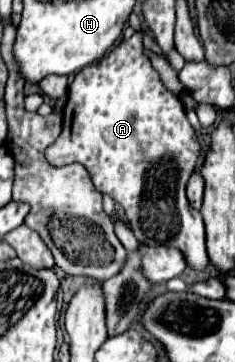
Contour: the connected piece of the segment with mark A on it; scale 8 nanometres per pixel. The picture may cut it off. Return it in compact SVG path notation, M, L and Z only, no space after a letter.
M136 32L132 38L128 40L120 40L98 64L92 64L92 66L86 66L82 68L74 82L70 84L68 88L67 102L65 104L62 116L62 132L60 138L46 150L46 158L50 164L56 164L56 166L64 166L64 164L74 164L74 162L80 162L86 166L86 170L90 172L92 176L92 182L94 186L104 194L110 194L124 210L126 210L126 218L128 218L128 224L134 232L134 236L138 238L138 242L146 244L146 246L172 246L172 248L178 248L184 256L186 256L186 262L188 266L194 266L198 272L206 270L210 260L208 260L208 254L206 254L206 236L204 236L204 222L202 222L202 216L198 210L192 210L190 204L188 204L188 198L186 198L186 182L190 178L190 174L194 172L196 168L196 160L198 160L198 154L200 154L200 146L198 146L198 140L196 140L196 134L194 134L194 128L190 126L188 118L186 118L186 112L184 112L184 106L182 102L162 84L160 80L160 74L152 68L150 60L144 56L142 52L142 34Z

